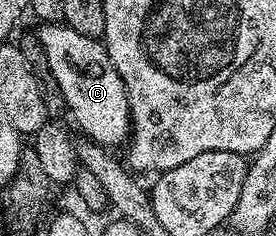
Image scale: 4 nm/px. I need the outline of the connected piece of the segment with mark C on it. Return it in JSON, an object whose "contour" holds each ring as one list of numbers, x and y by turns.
{"contour":[[65,22,44,23,37,28,37,37,57,84,63,93,67,108,73,113,78,127,89,142,99,145,125,144,130,138,130,106,128,93,120,73,112,65,105,42,84,37]]}

